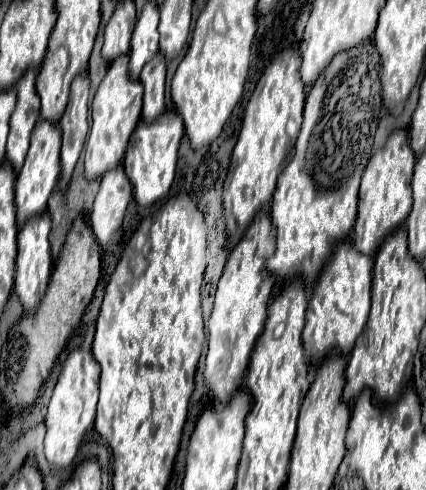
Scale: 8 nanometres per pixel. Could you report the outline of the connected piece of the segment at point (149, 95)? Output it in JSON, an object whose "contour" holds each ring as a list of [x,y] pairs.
{"contour":[[[161,54],[145,64],[141,84],[145,86],[143,122],[155,122],[165,112],[165,58]]]}

